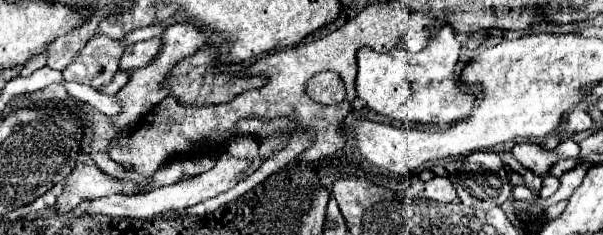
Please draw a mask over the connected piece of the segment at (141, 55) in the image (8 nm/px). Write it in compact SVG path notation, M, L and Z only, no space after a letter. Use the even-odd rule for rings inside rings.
M159 37L127 45L125 53L121 55L121 61L119 61L119 71L131 71L137 67L145 67L157 55L159 47L161 47Z

